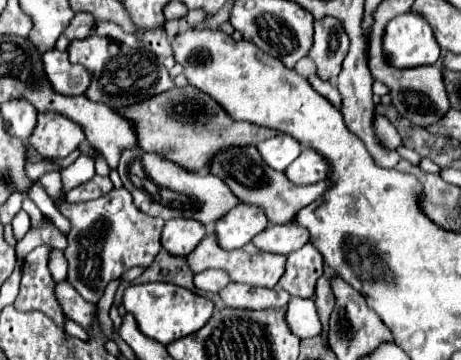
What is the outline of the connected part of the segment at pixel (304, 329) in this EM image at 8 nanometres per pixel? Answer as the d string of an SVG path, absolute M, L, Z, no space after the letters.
M291 298L289 304L287 304L285 322L287 322L289 330L301 340L303 338L313 338L321 332L321 324L319 324L313 300Z

